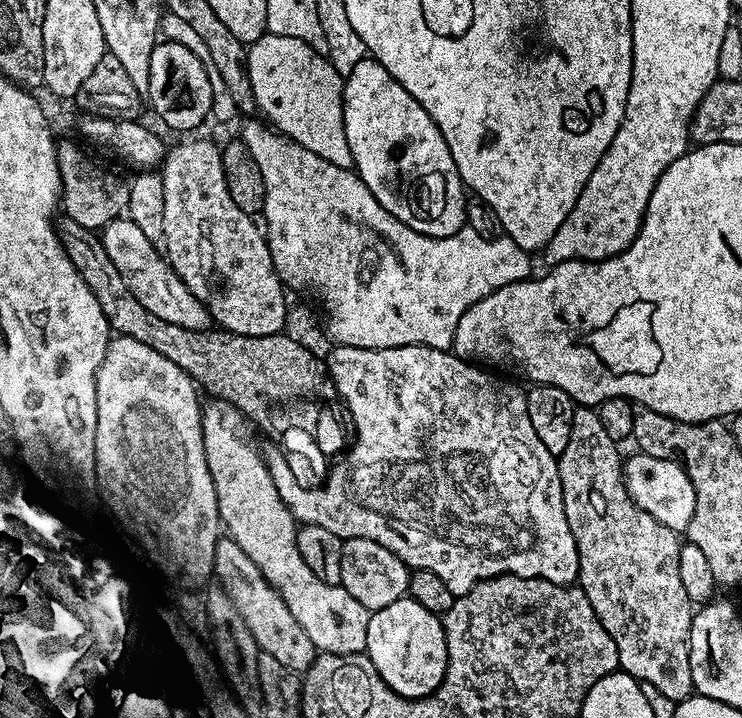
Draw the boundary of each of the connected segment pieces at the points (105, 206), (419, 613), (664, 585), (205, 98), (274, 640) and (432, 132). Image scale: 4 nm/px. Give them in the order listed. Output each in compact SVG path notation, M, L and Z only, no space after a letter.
M61 139L57 143L56 157L60 171L63 215L74 218L78 226L103 230L110 221L119 220L127 213L130 202L127 179L123 180L118 173L103 168L96 160L91 160L72 140Z
M403 598L368 617L366 655L378 674L399 696L423 697L435 692L448 668L448 647L444 625L437 613L426 610L417 600Z
M592 406L577 407L574 414L574 426L570 430L570 442L566 442L566 450L562 450L558 463L560 466L560 481L562 482L562 502L566 510L566 522L570 526L570 534L574 534L574 542L578 550L578 562L580 563L578 584L584 596L590 600L594 613L601 620L602 626L606 628L617 646L618 658L620 659L619 667L623 671L630 673L635 680L654 686L654 690L662 690L662 694L666 694L668 700L679 702L688 699L694 692L692 675L690 674L690 650L688 649L694 605L690 598L686 596L685 587L682 586L682 579L679 577L679 552L682 540L677 532L662 526L662 522L650 518L650 514L646 514L646 510L642 510L632 501L624 485L624 460L616 448L619 448L618 442L614 438L610 438L610 434L606 434L606 429L602 427L602 418L599 411Z
M161 39L150 54L150 82L146 100L152 103L156 116L168 128L176 132L188 132L212 115L212 87L206 74L206 66L194 54L173 40Z
M227 534L221 535L220 541L216 543L214 572L217 577L220 575L219 585L235 602L246 626L253 632L260 651L270 654L270 658L278 658L278 662L282 662L282 666L286 666L291 672L307 672L318 655L314 642L310 640L298 618L294 618L290 606L264 577L262 570L254 564L250 554L246 554L246 550L242 550L242 546L238 546L238 542L234 542Z
M374 59L358 62L345 79L344 125L356 175L366 182L370 194L374 194L374 198L378 198L378 202L394 214L394 218L427 236L452 236L465 227L464 179L458 174L458 166L454 166L446 138L442 138L428 111L396 81L386 66Z

